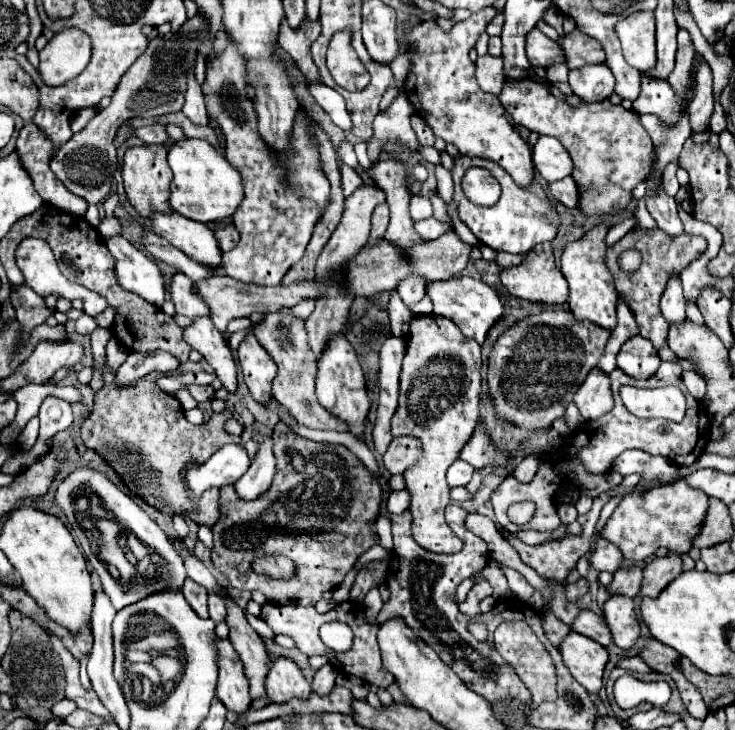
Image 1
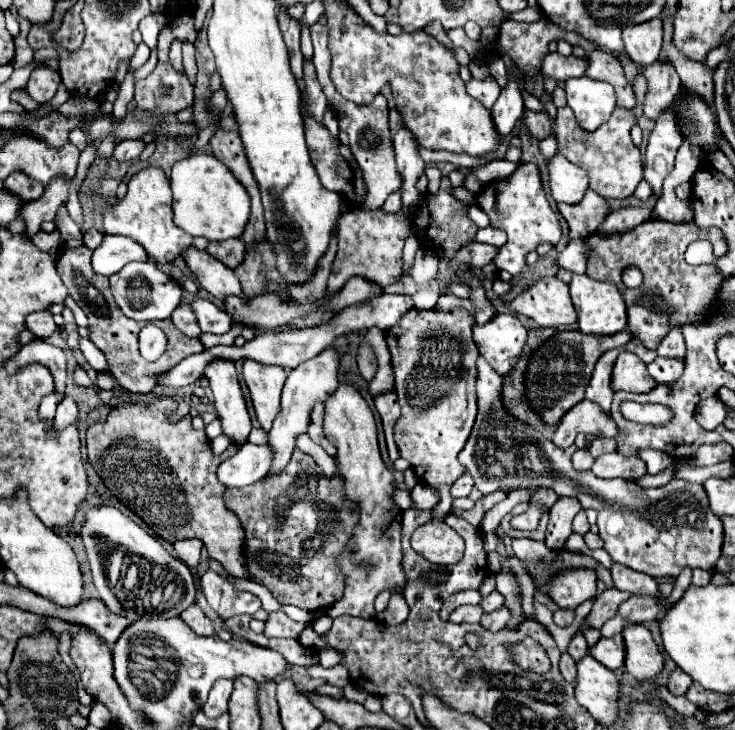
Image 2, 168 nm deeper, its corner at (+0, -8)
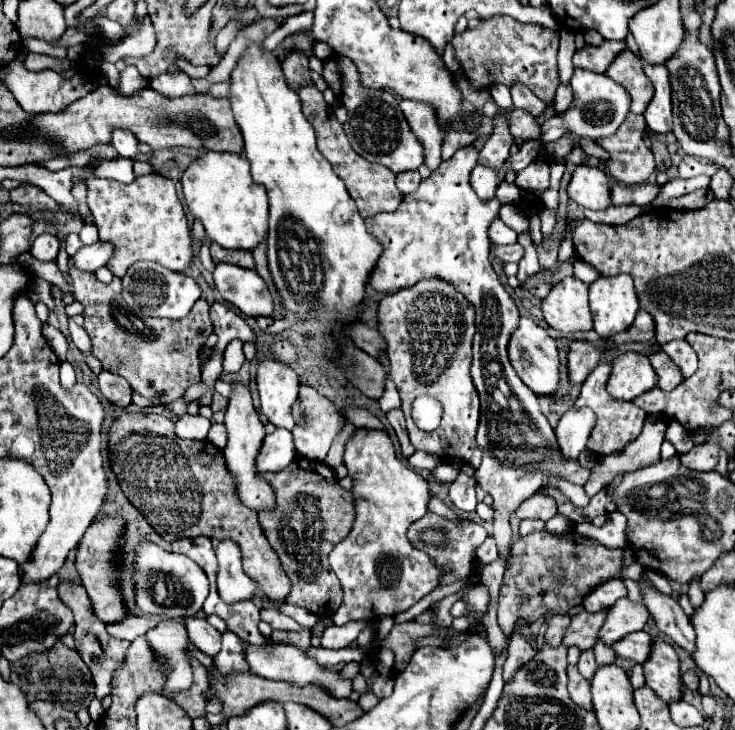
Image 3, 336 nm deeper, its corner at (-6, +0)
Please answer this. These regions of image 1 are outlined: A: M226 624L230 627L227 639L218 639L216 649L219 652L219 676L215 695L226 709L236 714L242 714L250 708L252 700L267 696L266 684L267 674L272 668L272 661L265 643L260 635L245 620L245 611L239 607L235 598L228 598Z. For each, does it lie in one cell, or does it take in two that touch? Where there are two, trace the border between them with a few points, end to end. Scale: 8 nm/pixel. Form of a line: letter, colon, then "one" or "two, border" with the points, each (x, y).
A: two, border (228, 639), (243, 665), (244, 675), (248, 682), (249, 696), (252, 699)

